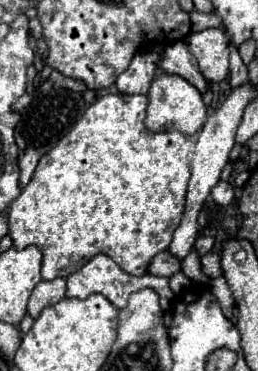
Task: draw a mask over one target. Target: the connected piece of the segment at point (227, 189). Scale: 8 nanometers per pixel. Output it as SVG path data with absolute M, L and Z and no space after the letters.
M220 181L220 183L214 187L214 191L212 191L212 199L214 199L218 205L226 207L226 205L234 199L234 189L232 189L232 185L226 183L226 181Z

